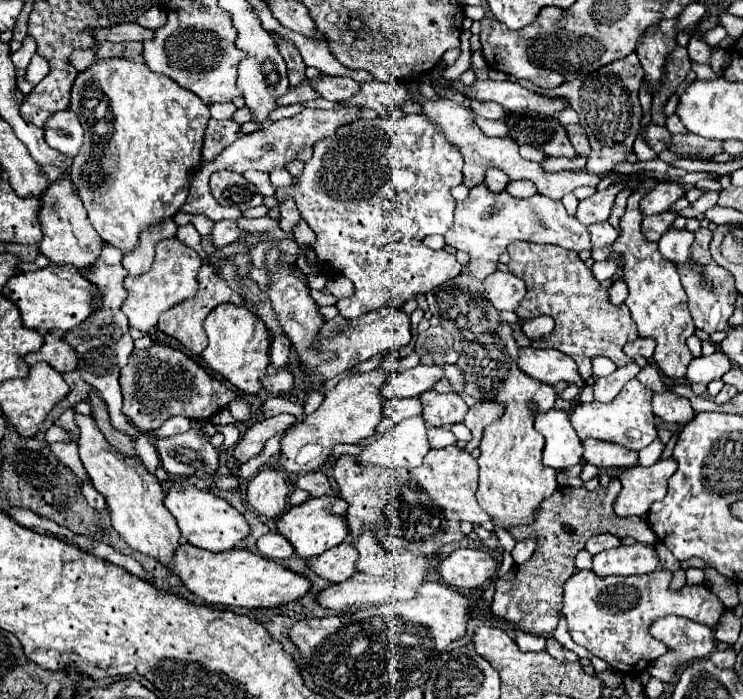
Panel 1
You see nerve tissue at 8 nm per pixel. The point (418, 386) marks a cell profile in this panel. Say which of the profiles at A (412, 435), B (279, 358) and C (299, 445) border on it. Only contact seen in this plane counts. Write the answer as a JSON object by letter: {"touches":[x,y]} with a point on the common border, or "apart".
{"A":"apart","B":"apart","C":{"touches":[383,386]}}

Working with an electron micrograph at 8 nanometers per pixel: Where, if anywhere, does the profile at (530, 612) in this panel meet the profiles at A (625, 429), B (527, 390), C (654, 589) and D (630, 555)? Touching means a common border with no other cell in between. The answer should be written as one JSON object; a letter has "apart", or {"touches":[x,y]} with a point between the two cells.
{"A":"apart","B":{"touches":[533,513]},"C":{"touches":[563,591]},"D":{"touches":[645,544]}}

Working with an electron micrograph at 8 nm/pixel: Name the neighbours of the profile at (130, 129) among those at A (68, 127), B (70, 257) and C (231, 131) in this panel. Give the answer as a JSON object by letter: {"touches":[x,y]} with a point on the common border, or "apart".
{"A":{"touches":[81,126]},"B":{"touches":[85,209]},"C":{"touches":[202,139]}}

